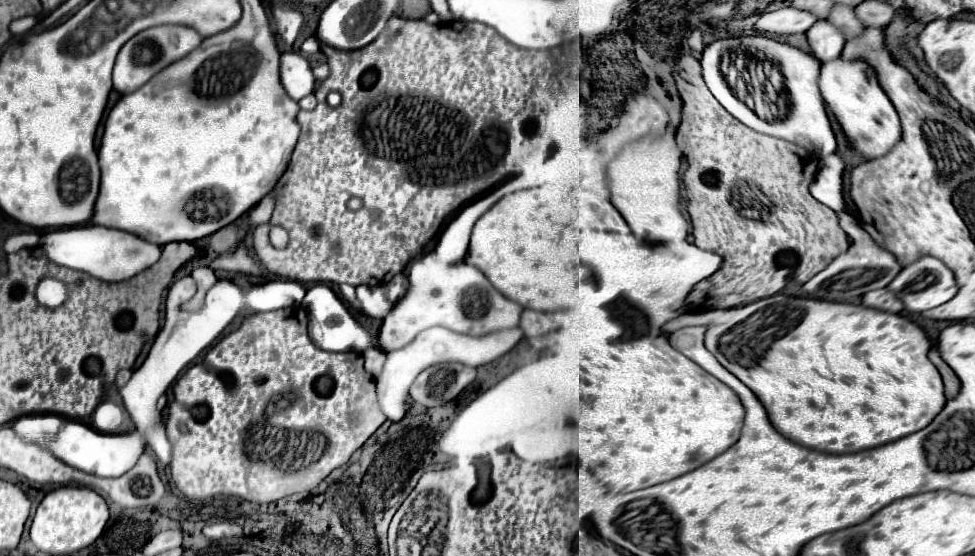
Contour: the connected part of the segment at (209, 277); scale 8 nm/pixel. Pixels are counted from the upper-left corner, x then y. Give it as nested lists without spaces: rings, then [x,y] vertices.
[[[197,267],[193,270],[193,272],[191,272],[191,276],[196,281],[198,290],[196,295],[189,303],[189,307],[192,307],[192,309],[186,309],[186,303],[181,306],[182,310],[187,311],[199,310],[195,307],[199,307],[203,303],[207,290],[209,290],[209,288],[213,286],[213,282],[217,280],[214,271],[209,267]]]

